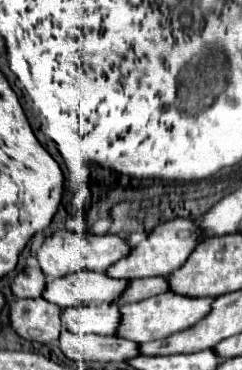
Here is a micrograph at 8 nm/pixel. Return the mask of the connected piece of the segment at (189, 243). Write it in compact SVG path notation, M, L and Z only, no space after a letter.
M172 219L156 225L152 233L146 237L146 241L142 241L138 247L132 247L126 257L110 265L106 275L112 279L128 279L128 281L142 277L164 277L180 269L180 265L184 265L194 247L196 247L196 223L190 219Z

